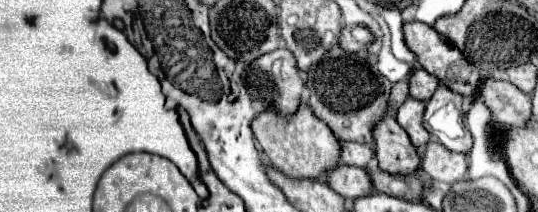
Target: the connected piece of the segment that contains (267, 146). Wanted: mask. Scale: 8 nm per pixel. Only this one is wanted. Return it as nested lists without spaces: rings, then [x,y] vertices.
[[[300,103],[294,115],[278,115],[276,111],[262,111],[252,121],[254,137],[258,139],[262,151],[270,163],[282,173],[296,179],[316,179],[322,177],[328,169],[336,167],[340,161],[340,143],[334,133],[322,123],[306,103]]]

